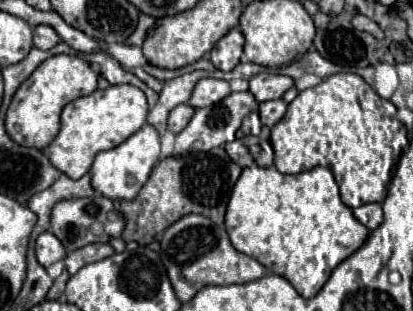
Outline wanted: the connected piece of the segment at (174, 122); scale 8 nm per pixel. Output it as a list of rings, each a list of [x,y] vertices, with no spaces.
[[[179,104],[179,106],[175,106],[175,108],[171,110],[171,114],[169,114],[169,130],[171,130],[173,134],[179,134],[179,132],[187,126],[187,122],[191,120],[193,112],[195,112],[195,108],[189,106],[189,104]]]

